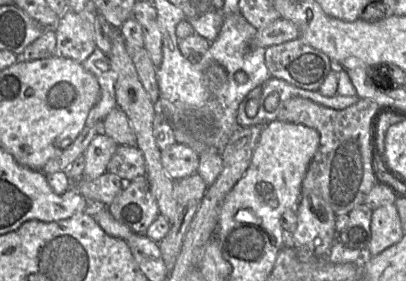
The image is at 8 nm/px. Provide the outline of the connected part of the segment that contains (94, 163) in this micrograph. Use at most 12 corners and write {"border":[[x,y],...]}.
{"border":[[98,134],[84,152],[82,178],[107,173],[118,144]]}

